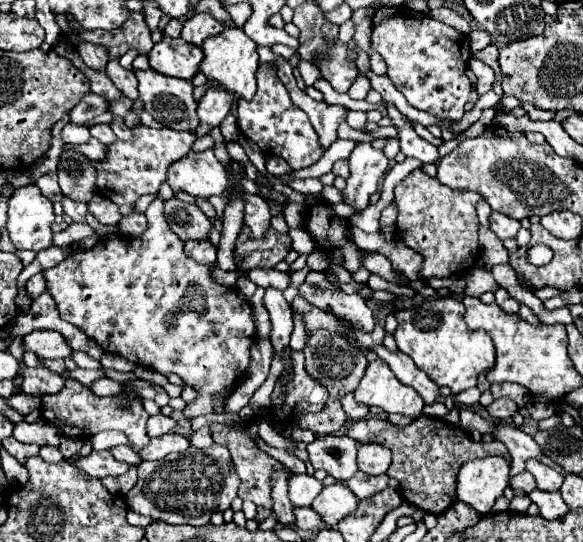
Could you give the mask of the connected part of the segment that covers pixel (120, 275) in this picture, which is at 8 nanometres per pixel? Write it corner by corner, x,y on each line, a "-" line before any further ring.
155,196
155,200
149,204
147,212
147,222
149,222
149,228
147,232
137,238
137,240
115,240
115,238
101,238
97,242
95,248
91,250
85,250
85,252
73,252
69,254
61,264
53,266
53,268
47,268
43,270
43,278
45,278
45,284
47,284
47,292
53,296
59,312
61,312
61,318
71,322
73,326
81,328
89,338
97,340
97,344
105,350
105,352
111,352
111,354
119,354
123,358
127,358
129,362
133,364
139,364
139,366
145,366
145,368
151,368
155,372
161,372
161,374
177,374
187,386
195,388
197,390
197,398
193,402
187,404
187,408
183,410
185,418
187,420
193,420
197,416
205,416
205,414
213,414
215,412
215,404
213,404
213,398
227,398
235,388
237,384
241,382
243,374
247,372
249,368
249,362
251,362
251,356
249,356
249,350
251,350
251,344
255,340
255,326
253,326
253,320
251,320
251,306
247,300
241,298
241,294
235,290
235,288
227,288
227,286
221,286
217,284
215,280
211,280
211,268
213,266
203,266
203,264
197,264
195,260
187,258
183,254
183,240
169,228
167,220
165,220
165,200

